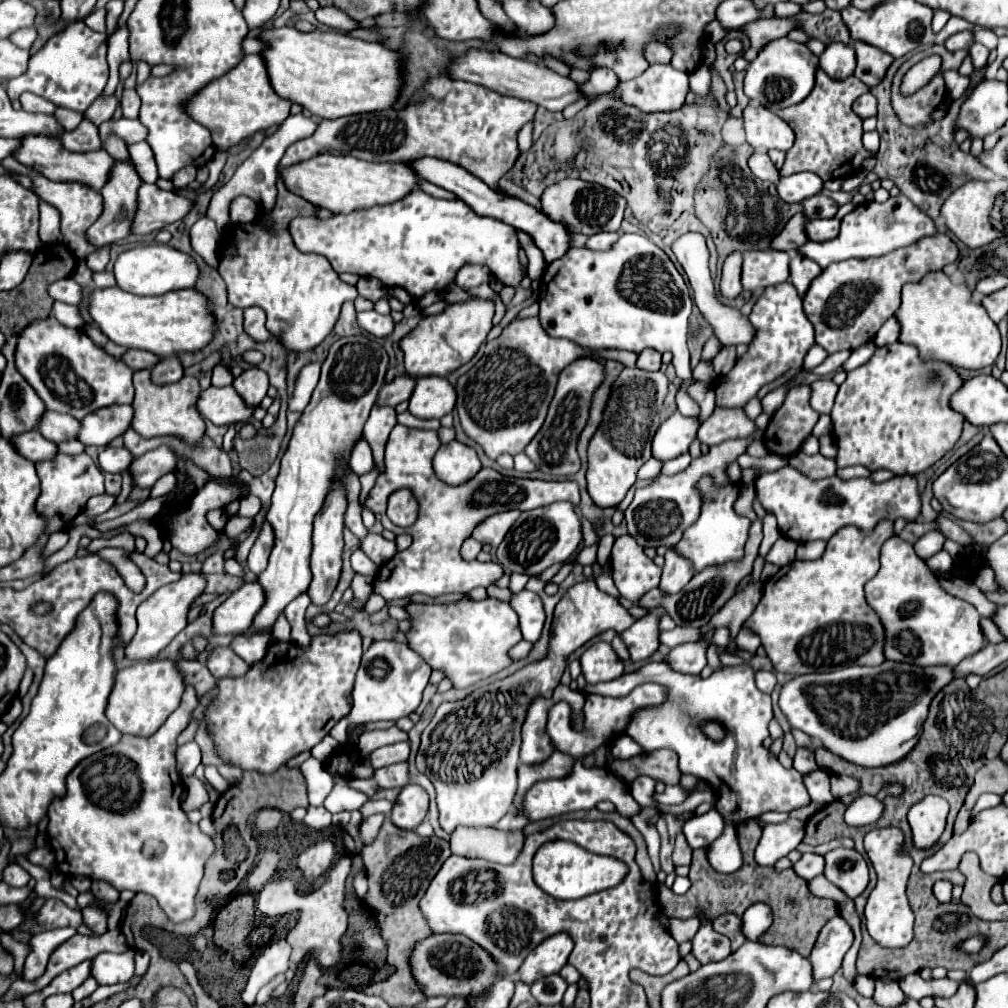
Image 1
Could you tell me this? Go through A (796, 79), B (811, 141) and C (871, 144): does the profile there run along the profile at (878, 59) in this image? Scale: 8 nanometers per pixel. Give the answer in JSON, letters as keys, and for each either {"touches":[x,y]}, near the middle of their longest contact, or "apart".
{"A":"apart","B":{"touches":[861,81]},"C":"apart"}

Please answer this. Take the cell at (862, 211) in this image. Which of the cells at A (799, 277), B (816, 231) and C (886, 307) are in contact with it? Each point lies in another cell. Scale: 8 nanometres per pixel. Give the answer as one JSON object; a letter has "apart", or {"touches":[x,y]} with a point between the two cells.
{"A":{"touches":[810,259]},"B":{"touches":[827,239]},"C":{"touches":[880,255]}}

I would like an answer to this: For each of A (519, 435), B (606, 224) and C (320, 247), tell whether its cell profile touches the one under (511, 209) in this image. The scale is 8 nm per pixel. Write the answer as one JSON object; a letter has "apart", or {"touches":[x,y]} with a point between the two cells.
{"A":"apart","B":{"touches":[555,221]},"C":{"touches":[485,215]}}

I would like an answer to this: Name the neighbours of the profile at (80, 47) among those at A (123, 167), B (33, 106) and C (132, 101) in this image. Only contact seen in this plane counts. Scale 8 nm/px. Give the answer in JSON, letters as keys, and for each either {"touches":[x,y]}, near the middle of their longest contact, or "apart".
{"A":"apart","B":{"touches":[38,95]},"C":"apart"}

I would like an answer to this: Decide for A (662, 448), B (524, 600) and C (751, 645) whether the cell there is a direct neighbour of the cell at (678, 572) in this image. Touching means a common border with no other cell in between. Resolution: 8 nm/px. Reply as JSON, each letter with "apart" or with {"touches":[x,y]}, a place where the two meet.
{"A":"apart","B":"apart","C":"apart"}

